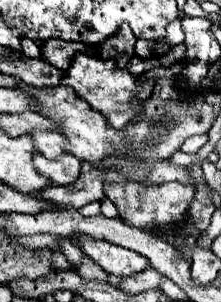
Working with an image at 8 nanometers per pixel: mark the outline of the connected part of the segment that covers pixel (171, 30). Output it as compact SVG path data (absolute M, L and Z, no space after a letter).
M175 19L173 23L169 23L167 35L165 35L163 41L169 43L169 47L175 47L175 45L183 43L183 27L181 27L181 19Z

